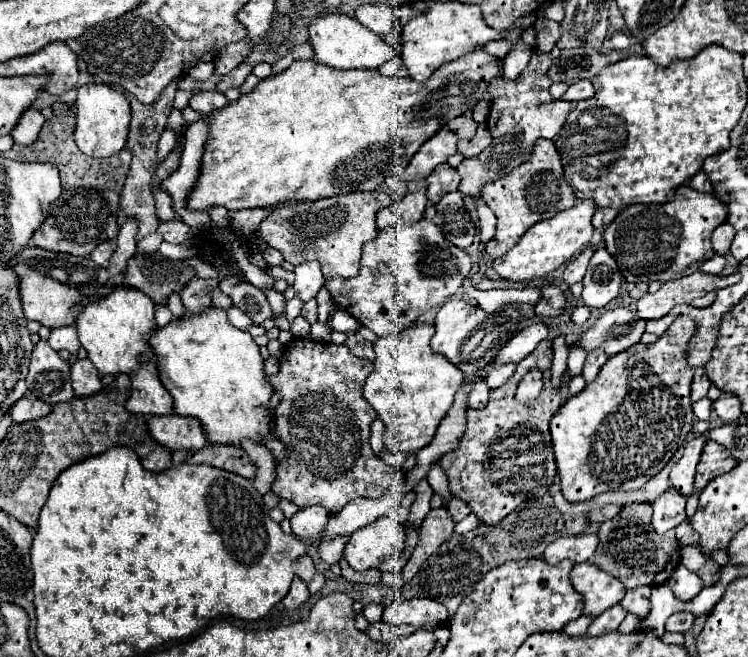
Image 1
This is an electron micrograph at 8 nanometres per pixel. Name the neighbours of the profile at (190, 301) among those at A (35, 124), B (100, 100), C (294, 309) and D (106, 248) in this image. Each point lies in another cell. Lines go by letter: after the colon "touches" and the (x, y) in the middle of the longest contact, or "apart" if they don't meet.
A: apart
B: apart
C: apart
D: apart

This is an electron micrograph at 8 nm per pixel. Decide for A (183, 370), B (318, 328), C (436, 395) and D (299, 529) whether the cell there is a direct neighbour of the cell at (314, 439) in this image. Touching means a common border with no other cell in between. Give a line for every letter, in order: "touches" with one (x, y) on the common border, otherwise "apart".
A: touches (272, 422)
B: touches (321, 341)
C: touches (362, 391)
D: touches (318, 505)

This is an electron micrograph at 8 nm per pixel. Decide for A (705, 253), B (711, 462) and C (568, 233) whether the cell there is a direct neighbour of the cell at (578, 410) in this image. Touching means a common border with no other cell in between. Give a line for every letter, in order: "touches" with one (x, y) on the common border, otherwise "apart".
A: apart
B: apart
C: apart

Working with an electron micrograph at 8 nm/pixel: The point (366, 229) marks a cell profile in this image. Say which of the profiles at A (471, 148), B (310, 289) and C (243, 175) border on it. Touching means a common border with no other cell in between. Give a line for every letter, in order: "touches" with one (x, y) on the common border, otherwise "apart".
A: apart
B: touches (319, 266)
C: touches (327, 197)

